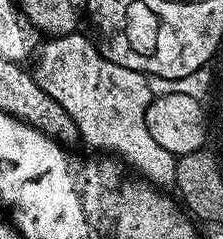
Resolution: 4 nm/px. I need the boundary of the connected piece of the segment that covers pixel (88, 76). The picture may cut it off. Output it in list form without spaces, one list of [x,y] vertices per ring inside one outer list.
[[[81,33],[50,37],[39,46],[38,56],[34,61],[35,68],[33,67],[33,75],[38,85],[64,107],[65,112],[76,123],[80,139],[85,144],[87,142],[99,150],[109,150],[111,152],[108,153],[116,154],[126,165],[131,164],[137,168],[140,171],[138,173],[156,187],[174,185],[177,158],[171,151],[154,141],[153,134],[149,133],[148,124],[145,122],[145,114],[153,99],[147,77],[139,71],[110,62],[100,52],[98,45]]]

